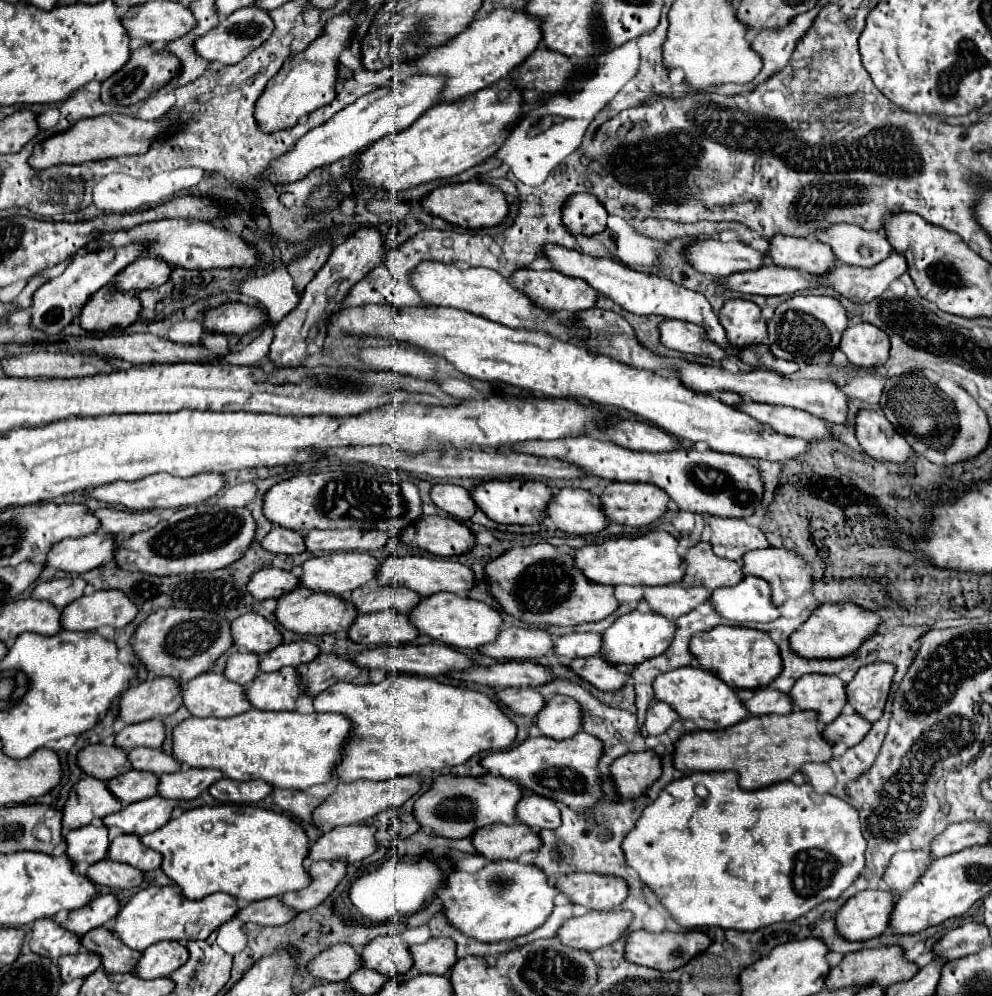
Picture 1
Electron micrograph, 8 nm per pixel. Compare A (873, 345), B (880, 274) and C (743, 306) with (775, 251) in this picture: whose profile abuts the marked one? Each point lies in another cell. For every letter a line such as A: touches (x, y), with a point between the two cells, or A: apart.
A: apart
B: touches (830, 272)
C: apart

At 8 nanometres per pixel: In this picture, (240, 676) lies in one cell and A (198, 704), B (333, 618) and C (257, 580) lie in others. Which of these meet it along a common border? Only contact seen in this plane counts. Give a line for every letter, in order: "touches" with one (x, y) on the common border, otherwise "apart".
A: touches (232, 681)
B: apart
C: apart

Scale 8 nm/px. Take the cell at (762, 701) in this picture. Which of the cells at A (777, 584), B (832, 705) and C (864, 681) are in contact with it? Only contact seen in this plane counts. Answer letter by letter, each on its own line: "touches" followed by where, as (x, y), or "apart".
A: apart
B: touches (791, 701)
C: apart

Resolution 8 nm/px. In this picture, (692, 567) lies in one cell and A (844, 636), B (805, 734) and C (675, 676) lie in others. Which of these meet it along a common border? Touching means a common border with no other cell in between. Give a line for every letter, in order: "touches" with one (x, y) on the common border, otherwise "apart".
A: apart
B: apart
C: apart

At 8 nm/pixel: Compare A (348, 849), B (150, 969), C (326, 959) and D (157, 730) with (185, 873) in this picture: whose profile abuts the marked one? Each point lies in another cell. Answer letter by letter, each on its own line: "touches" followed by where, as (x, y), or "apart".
A: touches (307, 853)
B: apart
C: apart
D: apart

